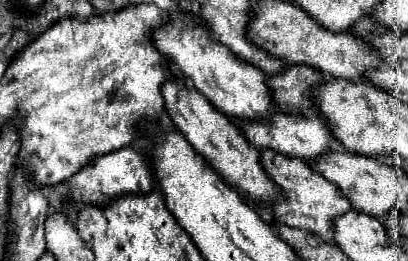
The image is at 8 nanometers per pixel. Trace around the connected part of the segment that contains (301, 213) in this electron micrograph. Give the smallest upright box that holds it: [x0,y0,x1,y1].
[261,150,353,244]

